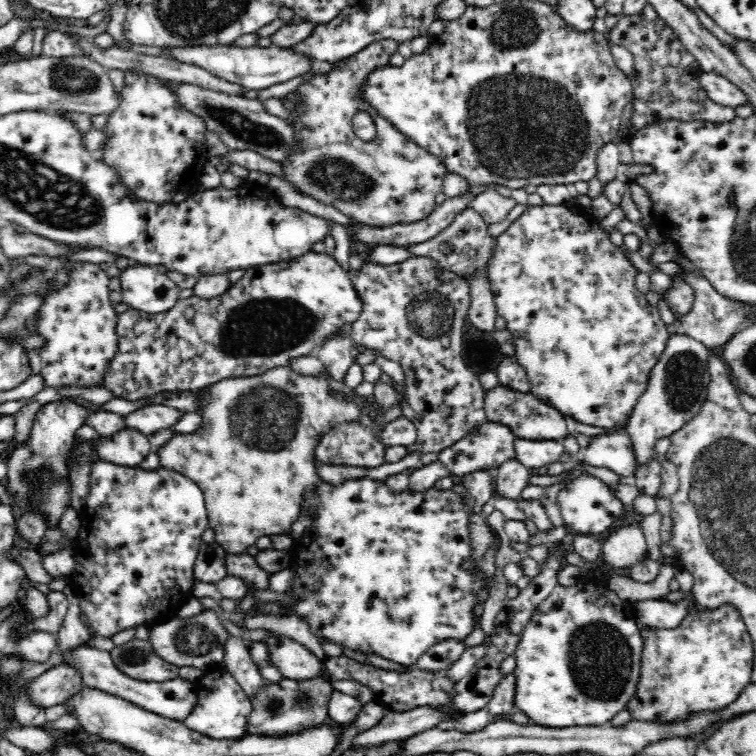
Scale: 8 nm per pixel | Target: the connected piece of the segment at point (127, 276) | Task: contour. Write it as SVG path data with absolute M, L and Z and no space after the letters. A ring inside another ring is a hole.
M131 263L122 270L120 276L122 297L121 302L126 303L131 309L149 314L159 314L170 311L180 298L179 286L167 275L160 273L155 266Z

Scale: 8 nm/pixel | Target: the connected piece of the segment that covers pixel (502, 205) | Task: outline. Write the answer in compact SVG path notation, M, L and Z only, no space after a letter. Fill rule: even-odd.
M488 190L472 198L468 205L470 209L480 214L488 225L503 222L516 206L512 198L505 198L494 190Z

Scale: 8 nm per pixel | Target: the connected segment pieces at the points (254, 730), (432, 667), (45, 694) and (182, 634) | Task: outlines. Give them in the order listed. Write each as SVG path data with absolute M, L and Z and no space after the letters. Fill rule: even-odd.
M284 677L280 682L268 683L266 690L252 699L253 712L247 721L246 734L284 736L322 725L329 718L328 706L333 692L331 681L327 678L295 682Z
M444 640L438 642L415 663L414 666L425 672L440 672L440 670L448 670L450 666L456 662L464 652L463 642L457 640Z
M62 662L55 664L32 682L29 697L34 700L34 705L46 709L67 704L84 687L80 671L72 667L72 664Z
M205 609L192 617L180 619L175 616L153 625L149 640L154 646L156 654L166 662L176 664L178 668L191 666L206 671L224 664L226 644L228 644L231 636L226 627L220 623L216 613L210 609Z

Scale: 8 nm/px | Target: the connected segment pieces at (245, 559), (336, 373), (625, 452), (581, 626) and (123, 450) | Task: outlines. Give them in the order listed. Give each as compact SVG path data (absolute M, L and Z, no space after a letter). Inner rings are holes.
M226 552L224 567L226 567L226 573L242 578L251 588L259 588L260 590L268 588L268 578L271 574L260 569L256 565L256 559L246 552L238 552L238 554Z
M346 333L336 335L325 340L316 351L316 356L322 361L326 373L334 380L344 380L348 368L354 363L352 349L356 348L352 337Z
M624 431L592 437L590 446L583 450L581 458L591 466L608 468L624 478L635 476L637 466L636 453L631 437Z
M585 575L580 576L572 586L556 585L550 596L546 597L540 606L537 606L530 622L522 631L522 640L520 640L520 644L518 644L518 648L513 655L517 663L514 671L514 675L516 675L515 707L516 710L521 711L527 717L529 723L550 728L605 726L608 721L613 720L614 716L617 716L618 712L621 712L627 706L628 700L635 694L640 679L641 653L644 649L642 627L635 621L631 606L632 604L629 601L622 600L607 586L600 588L600 586L593 585Z
M126 428L111 436L96 440L96 456L122 467L138 467L153 450L147 435Z

